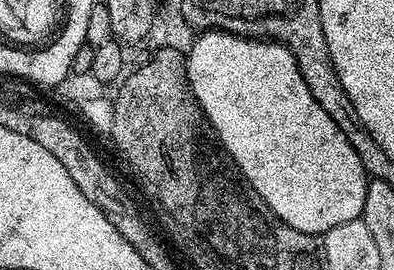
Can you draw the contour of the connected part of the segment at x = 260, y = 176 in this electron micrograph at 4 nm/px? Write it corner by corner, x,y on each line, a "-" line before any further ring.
201,31
185,55
185,72
201,112
213,127
216,142
232,159
241,178
281,218
286,228
321,237
335,229
335,225
343,225
343,221
361,218
369,184
363,161
359,161
359,153
355,153
343,129
311,97
307,81
303,81
303,73
299,73
299,65
284,43
246,39
226,31

